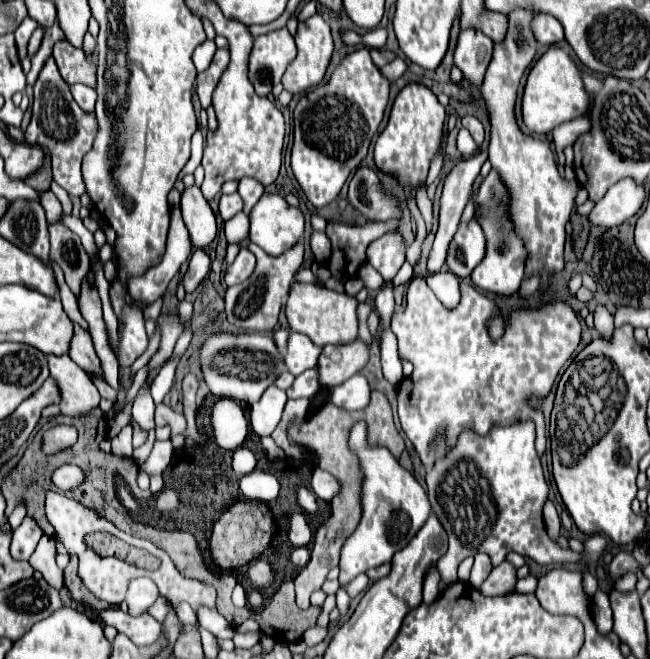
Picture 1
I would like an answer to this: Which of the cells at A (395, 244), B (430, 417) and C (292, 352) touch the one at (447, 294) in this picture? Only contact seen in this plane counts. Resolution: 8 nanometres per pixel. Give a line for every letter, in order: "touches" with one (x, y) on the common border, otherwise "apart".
A: apart
B: touches (439, 299)
C: apart

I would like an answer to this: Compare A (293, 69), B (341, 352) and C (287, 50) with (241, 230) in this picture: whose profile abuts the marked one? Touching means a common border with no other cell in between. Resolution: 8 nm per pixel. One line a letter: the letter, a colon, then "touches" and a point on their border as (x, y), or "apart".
A: apart
B: apart
C: apart

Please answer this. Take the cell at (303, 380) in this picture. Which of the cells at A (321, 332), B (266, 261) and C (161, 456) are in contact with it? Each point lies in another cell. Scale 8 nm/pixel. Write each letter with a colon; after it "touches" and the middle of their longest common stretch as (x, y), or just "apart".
A: apart
B: apart
C: apart

